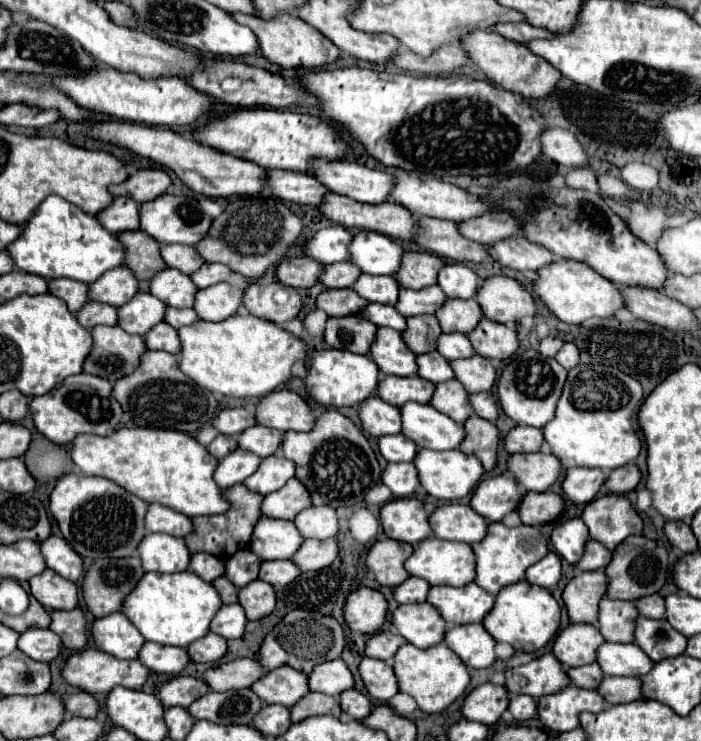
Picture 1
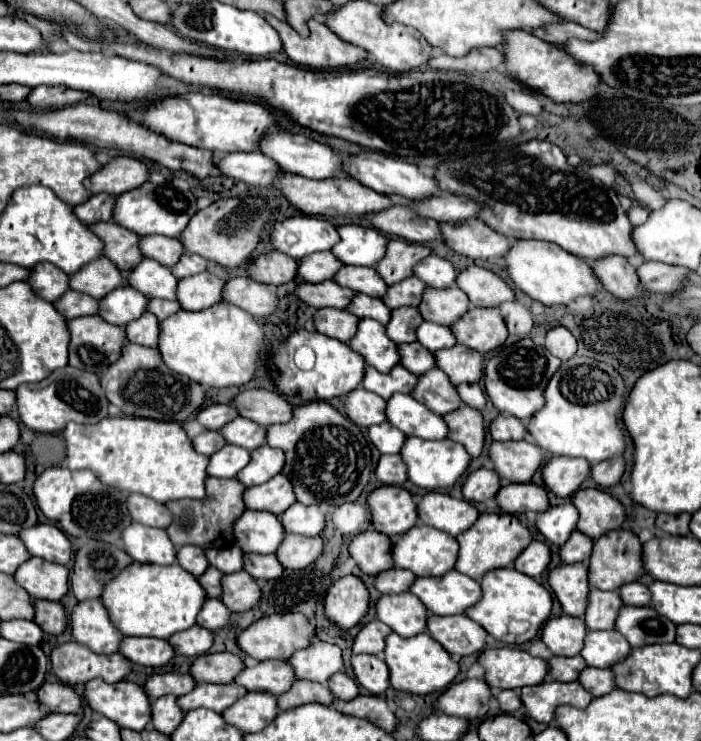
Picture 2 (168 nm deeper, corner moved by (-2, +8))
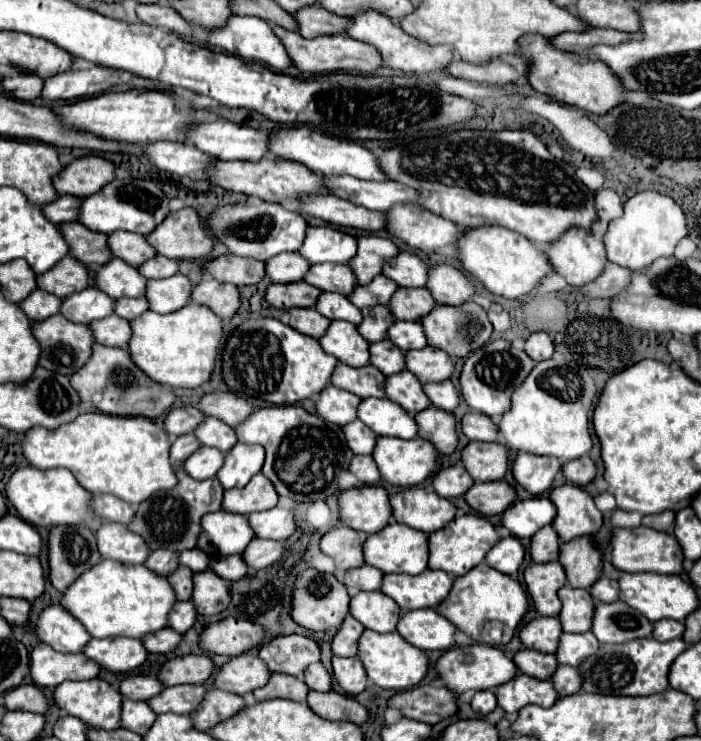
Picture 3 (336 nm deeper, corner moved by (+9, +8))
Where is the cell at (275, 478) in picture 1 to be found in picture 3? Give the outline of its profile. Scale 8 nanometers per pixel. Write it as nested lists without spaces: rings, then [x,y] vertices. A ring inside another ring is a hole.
[[[235,444],[227,454],[217,478],[225,490],[243,488],[255,474],[261,472],[265,450],[261,446]]]

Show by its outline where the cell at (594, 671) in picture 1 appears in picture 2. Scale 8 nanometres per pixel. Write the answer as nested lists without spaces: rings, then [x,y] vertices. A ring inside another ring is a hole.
[[[554,656],[550,660],[550,674],[552,674],[554,680],[564,680],[564,682],[578,680],[578,676],[584,668],[586,668],[586,662],[584,662],[582,656],[574,656],[574,658]]]

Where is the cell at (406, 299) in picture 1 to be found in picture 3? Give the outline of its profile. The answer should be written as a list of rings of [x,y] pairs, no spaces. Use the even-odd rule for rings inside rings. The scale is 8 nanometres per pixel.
[[[379,274],[379,276],[375,276],[369,284],[365,284],[365,286],[357,284],[357,286],[353,288],[353,292],[347,294],[347,298],[349,298],[357,308],[365,308],[365,306],[387,304],[395,290],[397,290],[397,284],[393,284],[389,278],[385,278],[383,274]]]

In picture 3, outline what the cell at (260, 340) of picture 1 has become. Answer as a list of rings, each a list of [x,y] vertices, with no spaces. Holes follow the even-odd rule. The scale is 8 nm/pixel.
[[[189,302],[185,308],[171,314],[155,314],[147,310],[129,324],[133,332],[127,346],[129,356],[151,380],[171,388],[197,388],[211,378],[225,336],[221,318],[213,316],[209,308]]]

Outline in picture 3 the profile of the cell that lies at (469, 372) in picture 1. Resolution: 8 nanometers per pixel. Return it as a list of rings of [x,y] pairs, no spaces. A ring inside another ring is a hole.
[[[425,346],[405,352],[405,368],[421,382],[443,382],[453,374],[453,358],[439,348]]]

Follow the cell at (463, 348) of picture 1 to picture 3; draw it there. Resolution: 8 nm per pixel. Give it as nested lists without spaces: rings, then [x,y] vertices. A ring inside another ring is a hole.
[[[395,322],[391,324],[391,328],[387,330],[387,338],[401,348],[403,352],[413,350],[413,348],[425,348],[427,340],[425,340],[425,332],[421,328],[419,322]]]

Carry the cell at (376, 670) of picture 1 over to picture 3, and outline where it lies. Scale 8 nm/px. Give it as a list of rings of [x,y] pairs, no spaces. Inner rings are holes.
[[[333,658],[333,678],[347,696],[357,696],[367,686],[365,668],[357,658]]]

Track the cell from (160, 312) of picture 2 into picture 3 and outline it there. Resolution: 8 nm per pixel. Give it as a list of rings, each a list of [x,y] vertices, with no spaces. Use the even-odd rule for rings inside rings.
[[[143,296],[141,298],[121,298],[121,300],[115,300],[113,312],[119,318],[133,320],[133,316],[141,316],[141,312],[145,312],[147,308],[149,306],[147,306],[147,300]]]

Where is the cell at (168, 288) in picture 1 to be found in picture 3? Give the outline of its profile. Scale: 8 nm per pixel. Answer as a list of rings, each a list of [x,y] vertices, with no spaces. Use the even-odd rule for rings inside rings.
[[[111,258],[95,272],[95,286],[113,300],[123,296],[131,296],[131,298],[143,296],[145,284],[147,280],[133,266],[117,258]]]

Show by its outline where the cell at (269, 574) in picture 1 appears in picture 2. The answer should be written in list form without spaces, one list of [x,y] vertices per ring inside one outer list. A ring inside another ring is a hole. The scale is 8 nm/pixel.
[[[246,554],[244,556],[244,570],[254,576],[256,580],[270,580],[270,578],[278,578],[284,572],[284,566],[278,562],[278,558],[274,554],[270,556],[262,556],[262,554]]]

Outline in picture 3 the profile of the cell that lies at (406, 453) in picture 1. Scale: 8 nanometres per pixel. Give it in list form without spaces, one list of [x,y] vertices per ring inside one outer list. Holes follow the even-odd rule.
[[[353,420],[353,422],[345,424],[341,428],[341,432],[345,436],[345,444],[349,446],[349,450],[353,454],[373,452],[373,440],[377,436],[375,436],[375,432],[369,432],[369,428],[365,428],[365,424],[361,424],[361,420]]]

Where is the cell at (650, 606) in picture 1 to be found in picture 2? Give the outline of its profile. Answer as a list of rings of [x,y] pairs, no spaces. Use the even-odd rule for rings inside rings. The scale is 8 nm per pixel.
[[[632,582],[632,584],[626,584],[624,588],[620,588],[620,596],[622,596],[624,604],[630,604],[630,606],[648,606],[650,604],[650,590],[648,590],[648,586],[644,586],[640,582]]]

